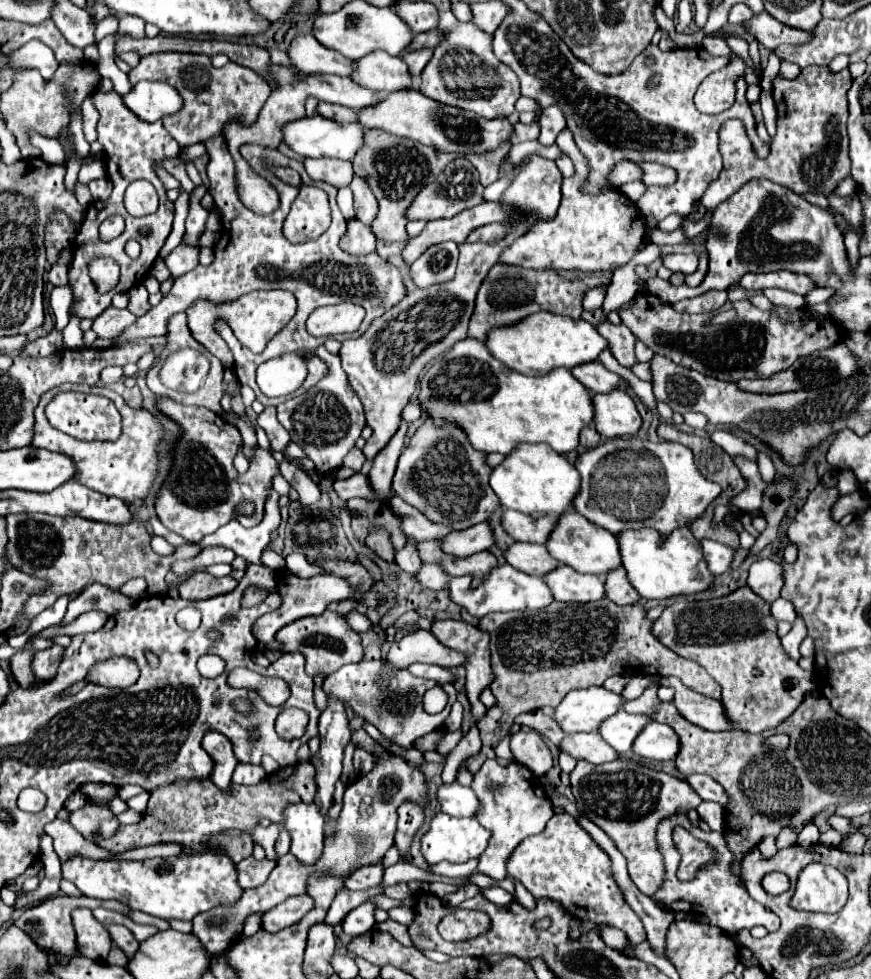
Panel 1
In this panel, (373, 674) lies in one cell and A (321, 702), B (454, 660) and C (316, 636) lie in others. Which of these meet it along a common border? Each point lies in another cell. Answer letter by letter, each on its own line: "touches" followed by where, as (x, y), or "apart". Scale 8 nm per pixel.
A: touches (323, 689)
B: touches (394, 666)
C: touches (344, 665)

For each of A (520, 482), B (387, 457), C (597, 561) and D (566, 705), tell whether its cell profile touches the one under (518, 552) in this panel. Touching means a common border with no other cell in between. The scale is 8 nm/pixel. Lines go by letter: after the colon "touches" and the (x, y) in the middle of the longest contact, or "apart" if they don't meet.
A: apart
B: apart
C: touches (550, 553)
D: apart

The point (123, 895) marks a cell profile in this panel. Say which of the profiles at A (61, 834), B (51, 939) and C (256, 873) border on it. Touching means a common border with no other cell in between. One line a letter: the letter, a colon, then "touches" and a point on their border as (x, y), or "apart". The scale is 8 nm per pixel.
A: touches (84, 856)
B: touches (107, 900)
C: touches (238, 877)

